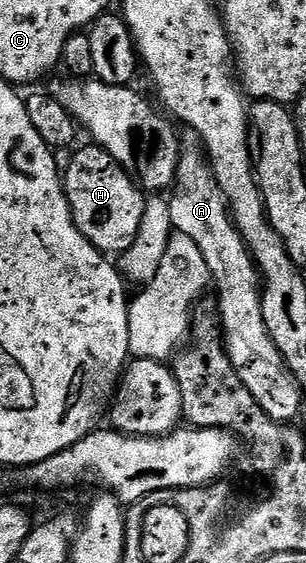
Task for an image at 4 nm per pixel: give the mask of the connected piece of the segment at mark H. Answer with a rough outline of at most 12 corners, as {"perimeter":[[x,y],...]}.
{"perimeter":[[93,143],[65,166],[80,232],[102,253],[136,239],[147,198]]}

